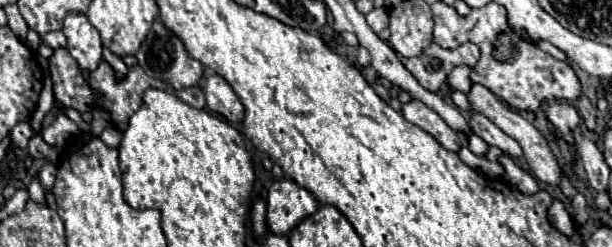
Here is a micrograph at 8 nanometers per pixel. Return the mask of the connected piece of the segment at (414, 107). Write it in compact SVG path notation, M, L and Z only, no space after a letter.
M412 99L410 103L402 105L402 115L404 115L410 123L414 123L414 125L418 125L420 129L424 129L426 133L430 133L444 149L454 151L454 153L460 151L462 141L460 141L458 133L452 131L452 129L444 123L444 119L442 119L436 111L432 111L430 107L426 107L422 101Z

